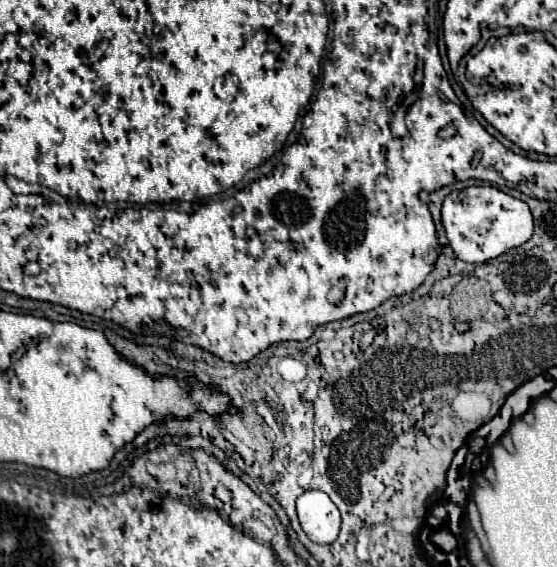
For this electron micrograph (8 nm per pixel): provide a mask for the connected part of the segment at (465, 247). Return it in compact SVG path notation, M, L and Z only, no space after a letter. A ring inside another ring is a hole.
M474 185L446 195L442 203L442 225L458 259L466 263L484 263L526 243L532 237L534 221L524 201L514 199L492 185Z

